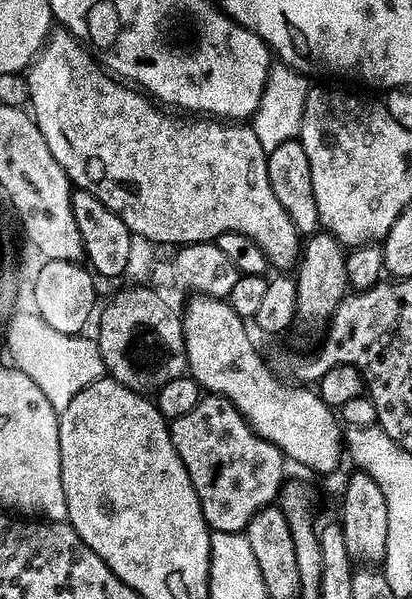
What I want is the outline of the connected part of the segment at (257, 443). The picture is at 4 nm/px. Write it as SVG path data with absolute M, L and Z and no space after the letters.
M203 395L188 414L169 421L172 446L176 446L176 454L180 454L180 462L184 462L184 470L188 470L188 478L192 478L192 486L200 498L202 513L208 525L216 532L245 533L248 522L262 508L271 507L279 499L287 475L288 461L282 451L272 442L257 436L250 424L232 406L232 402L223 396Z

